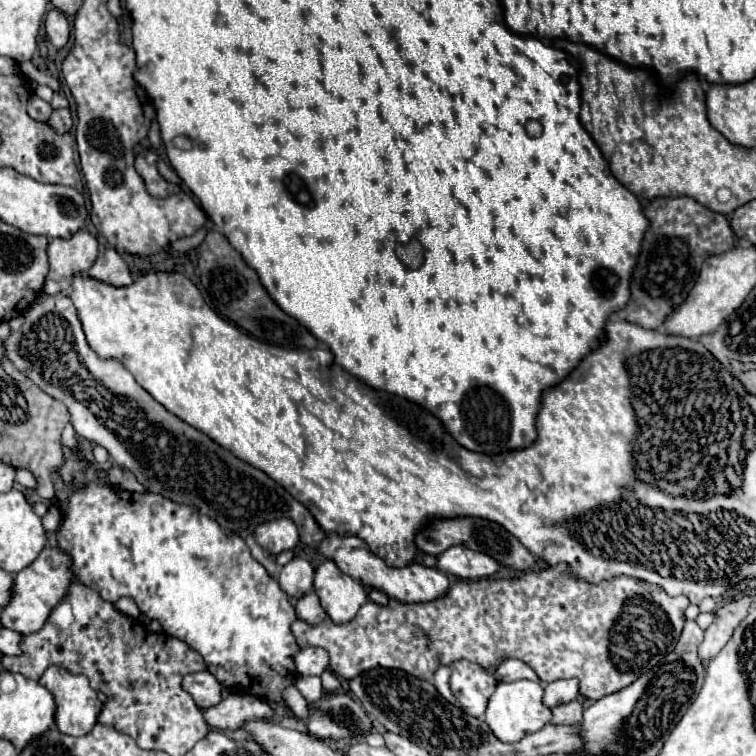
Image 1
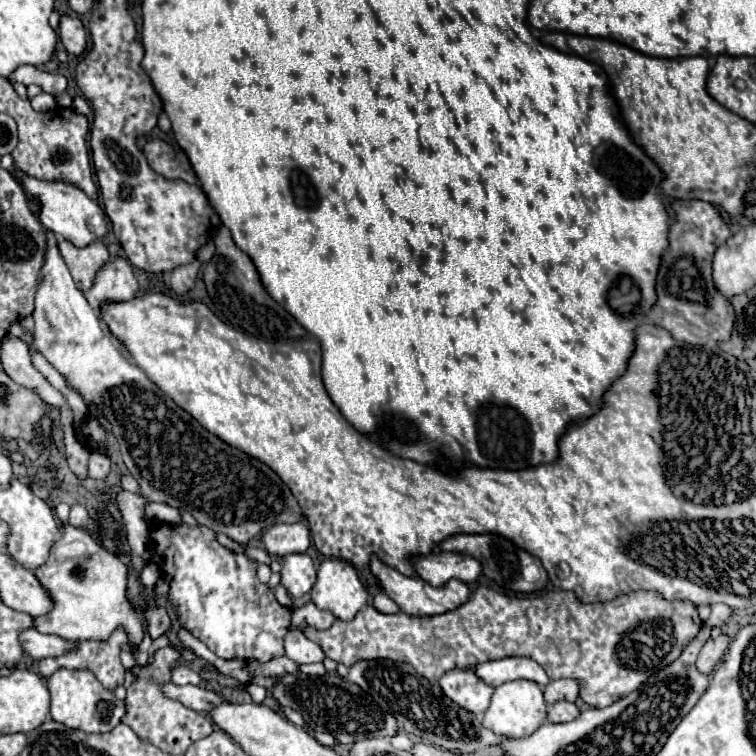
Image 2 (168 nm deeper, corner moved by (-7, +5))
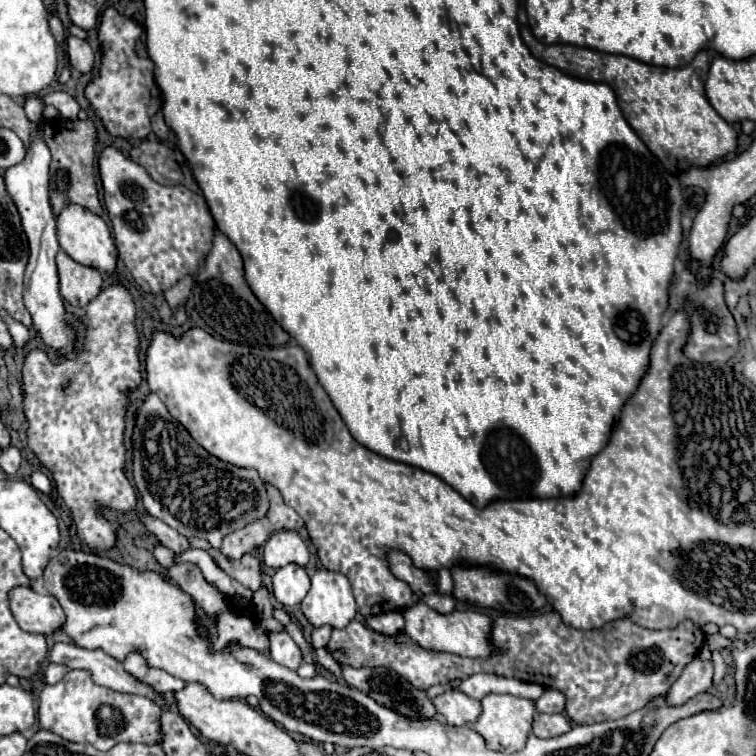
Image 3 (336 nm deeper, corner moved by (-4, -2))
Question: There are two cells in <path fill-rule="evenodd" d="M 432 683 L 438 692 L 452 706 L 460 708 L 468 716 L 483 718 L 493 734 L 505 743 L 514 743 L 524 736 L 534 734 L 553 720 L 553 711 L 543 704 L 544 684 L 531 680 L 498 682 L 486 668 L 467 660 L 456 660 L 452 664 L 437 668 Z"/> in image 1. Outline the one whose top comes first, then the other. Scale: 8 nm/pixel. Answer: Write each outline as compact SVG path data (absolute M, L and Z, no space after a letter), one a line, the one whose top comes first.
M456 660L439 666L432 676L432 683L439 697L452 706L460 708L468 716L483 718L498 680L475 662Z
M514 680L513 682L498 682L497 689L489 698L484 714L484 721L493 734L505 743L514 743L524 736L534 734L553 720L553 711L543 704L544 684L531 680Z

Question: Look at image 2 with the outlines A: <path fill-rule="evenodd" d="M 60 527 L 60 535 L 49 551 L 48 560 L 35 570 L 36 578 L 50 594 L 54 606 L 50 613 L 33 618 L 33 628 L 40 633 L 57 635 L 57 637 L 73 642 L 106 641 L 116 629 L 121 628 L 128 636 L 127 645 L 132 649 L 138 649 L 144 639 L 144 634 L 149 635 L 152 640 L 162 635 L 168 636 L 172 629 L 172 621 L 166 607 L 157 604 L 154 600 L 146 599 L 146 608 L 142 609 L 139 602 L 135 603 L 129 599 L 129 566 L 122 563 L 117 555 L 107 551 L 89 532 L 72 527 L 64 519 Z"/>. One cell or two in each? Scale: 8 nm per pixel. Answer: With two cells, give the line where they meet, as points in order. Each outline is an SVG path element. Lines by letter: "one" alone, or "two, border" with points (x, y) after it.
A: one

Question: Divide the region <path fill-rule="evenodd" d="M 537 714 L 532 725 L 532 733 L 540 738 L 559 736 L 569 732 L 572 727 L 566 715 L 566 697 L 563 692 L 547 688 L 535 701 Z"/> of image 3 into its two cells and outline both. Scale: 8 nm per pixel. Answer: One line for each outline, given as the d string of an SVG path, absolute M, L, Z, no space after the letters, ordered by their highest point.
M547 688L543 695L535 701L537 713L566 713L566 697L563 692Z
M537 713L532 725L532 733L540 738L559 736L569 732L572 727L566 713Z

